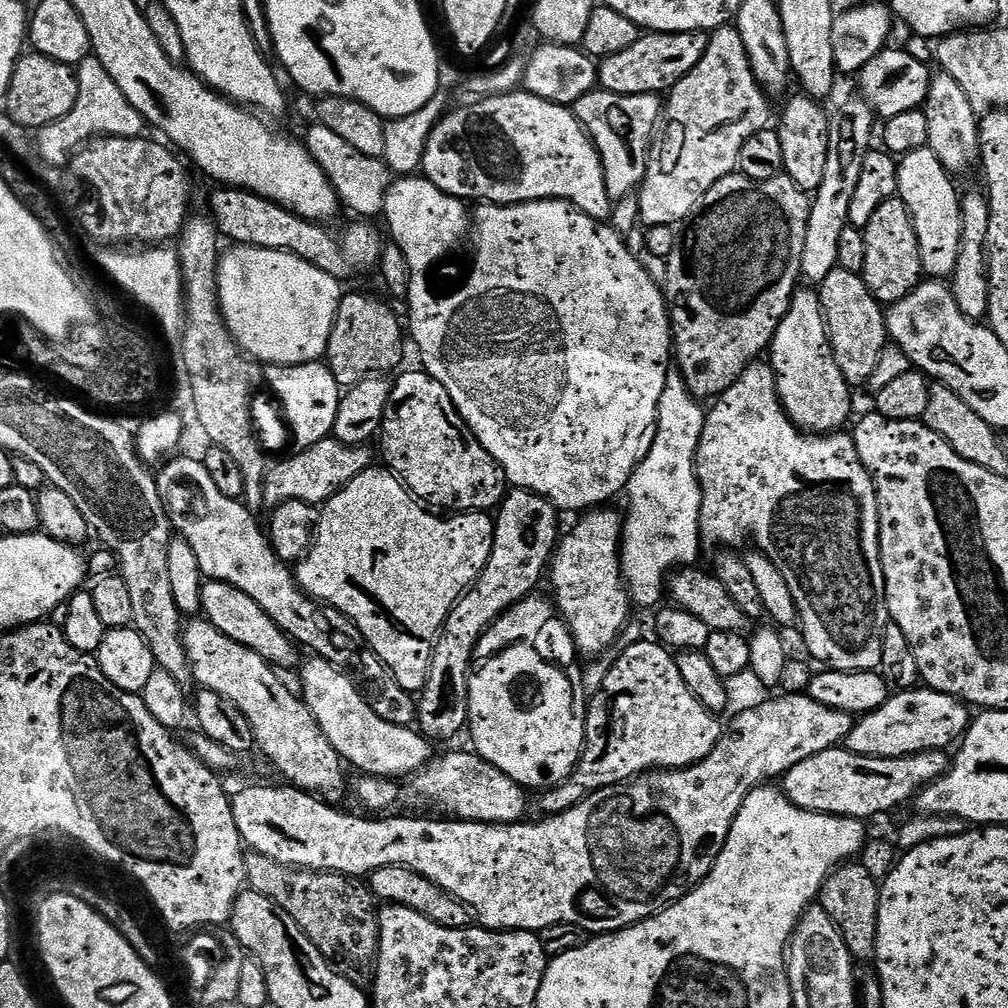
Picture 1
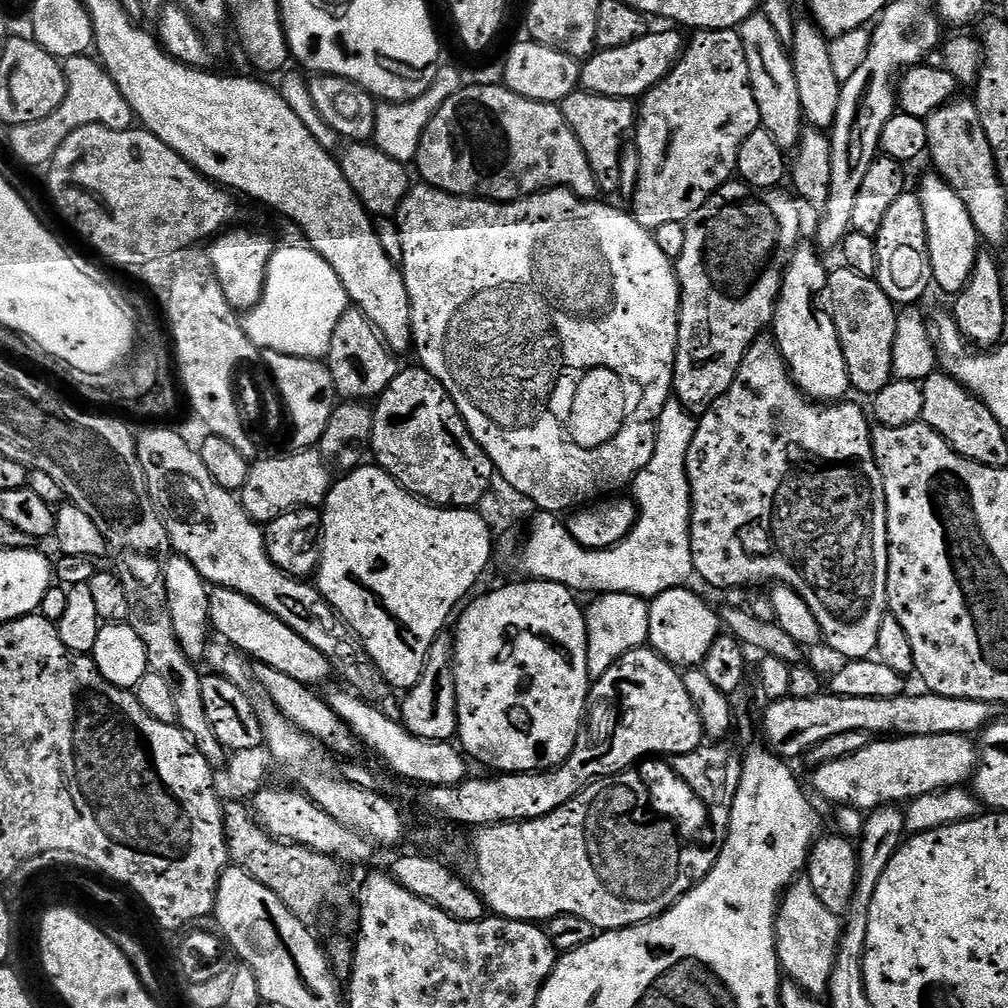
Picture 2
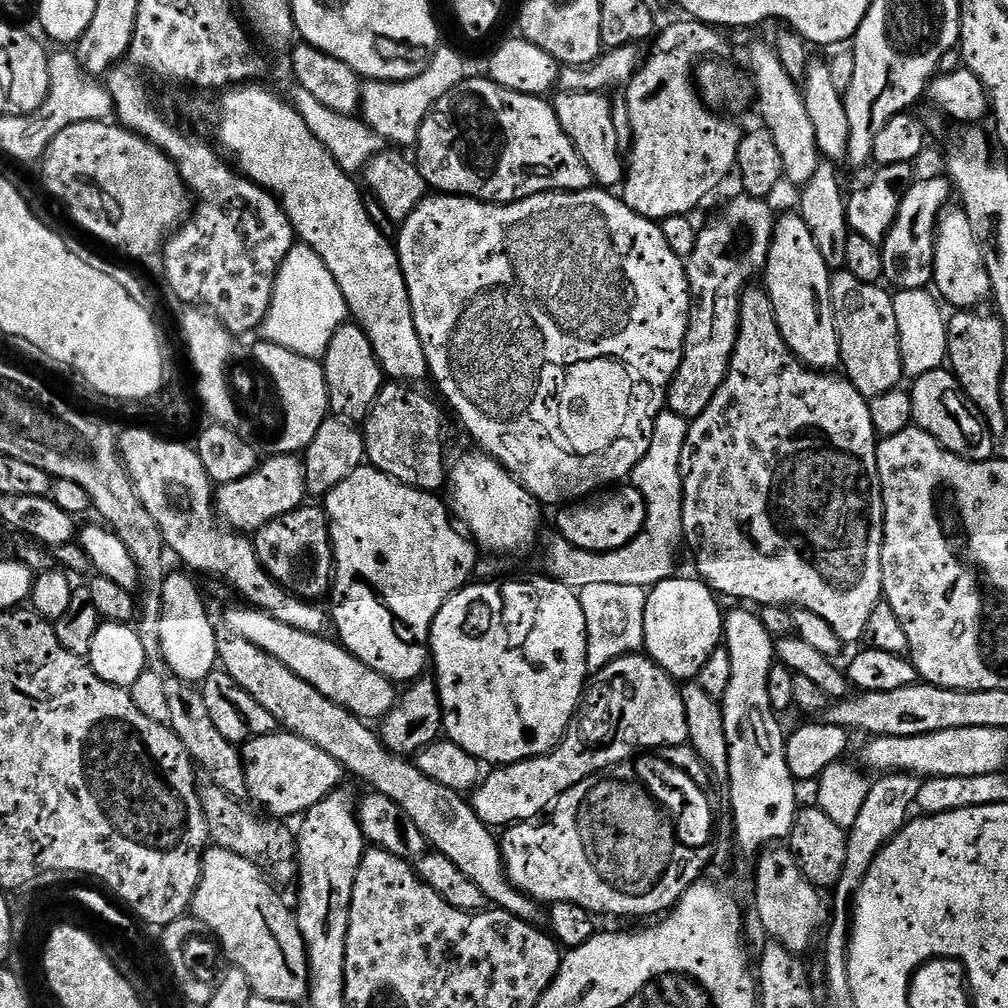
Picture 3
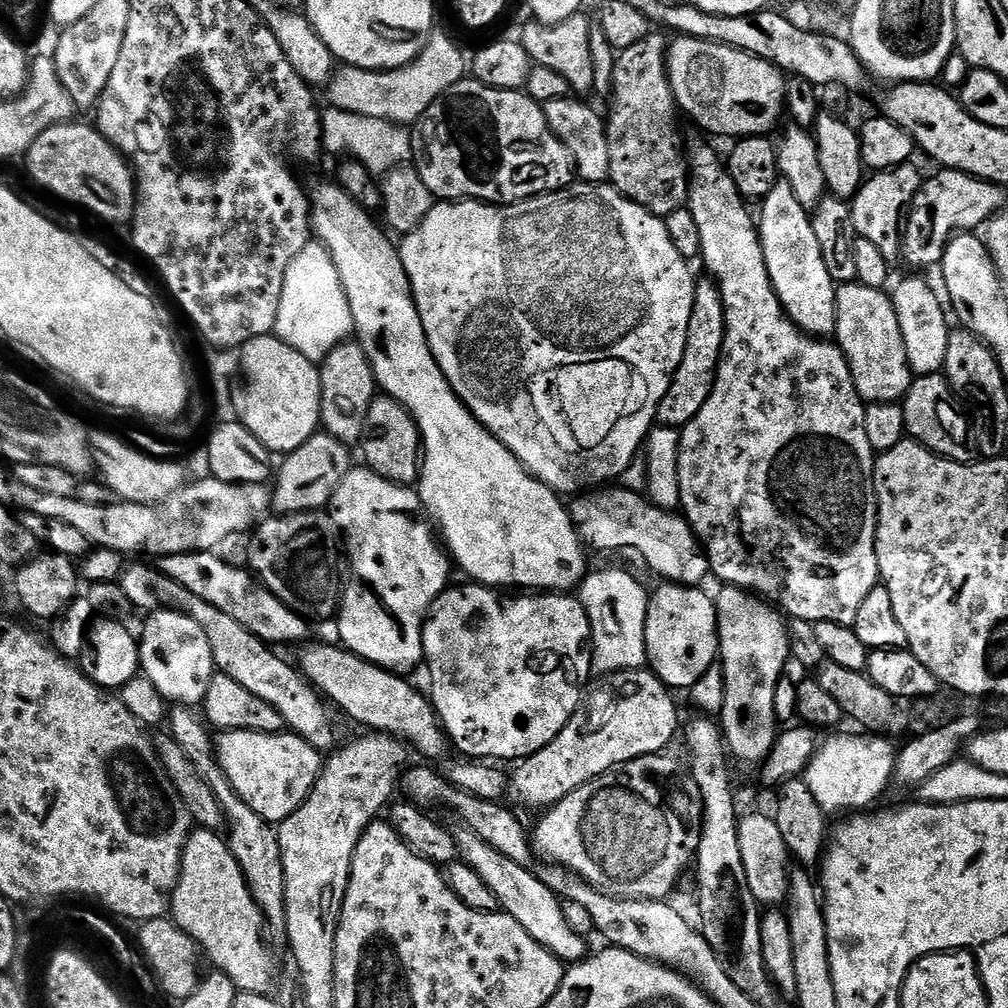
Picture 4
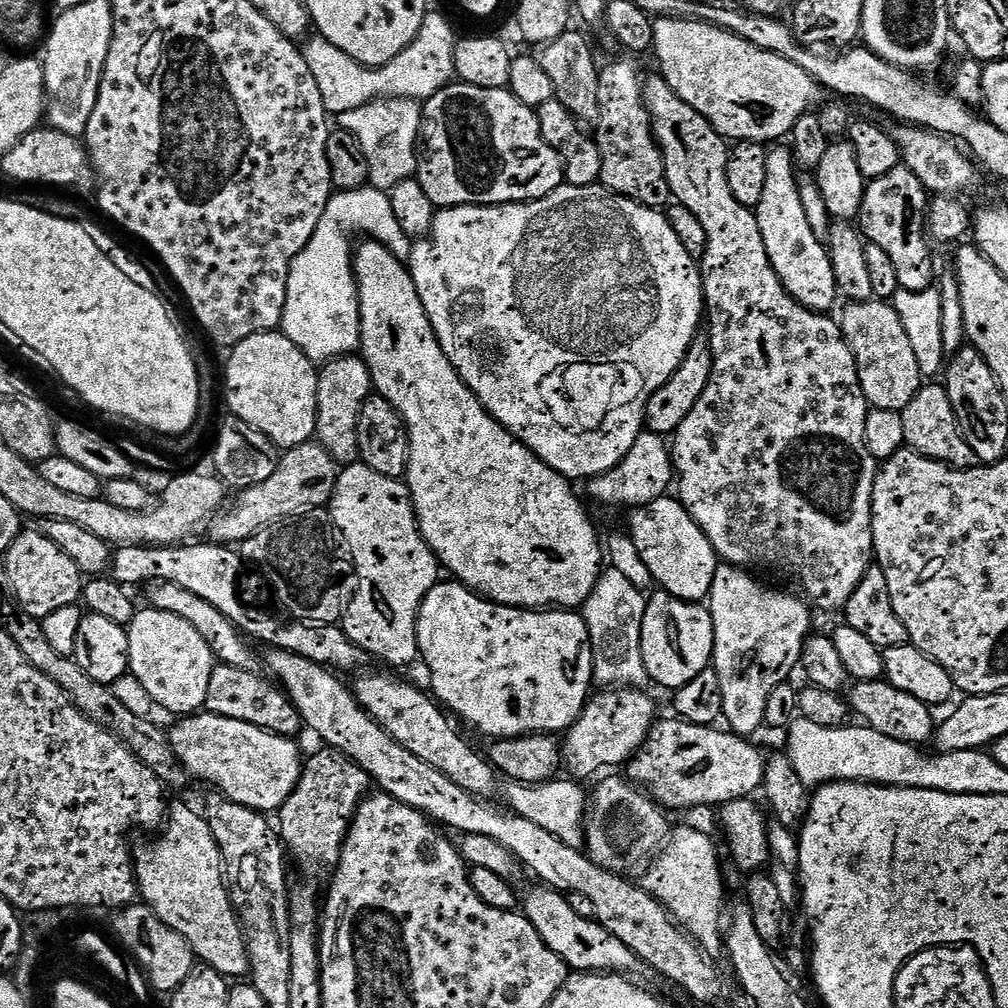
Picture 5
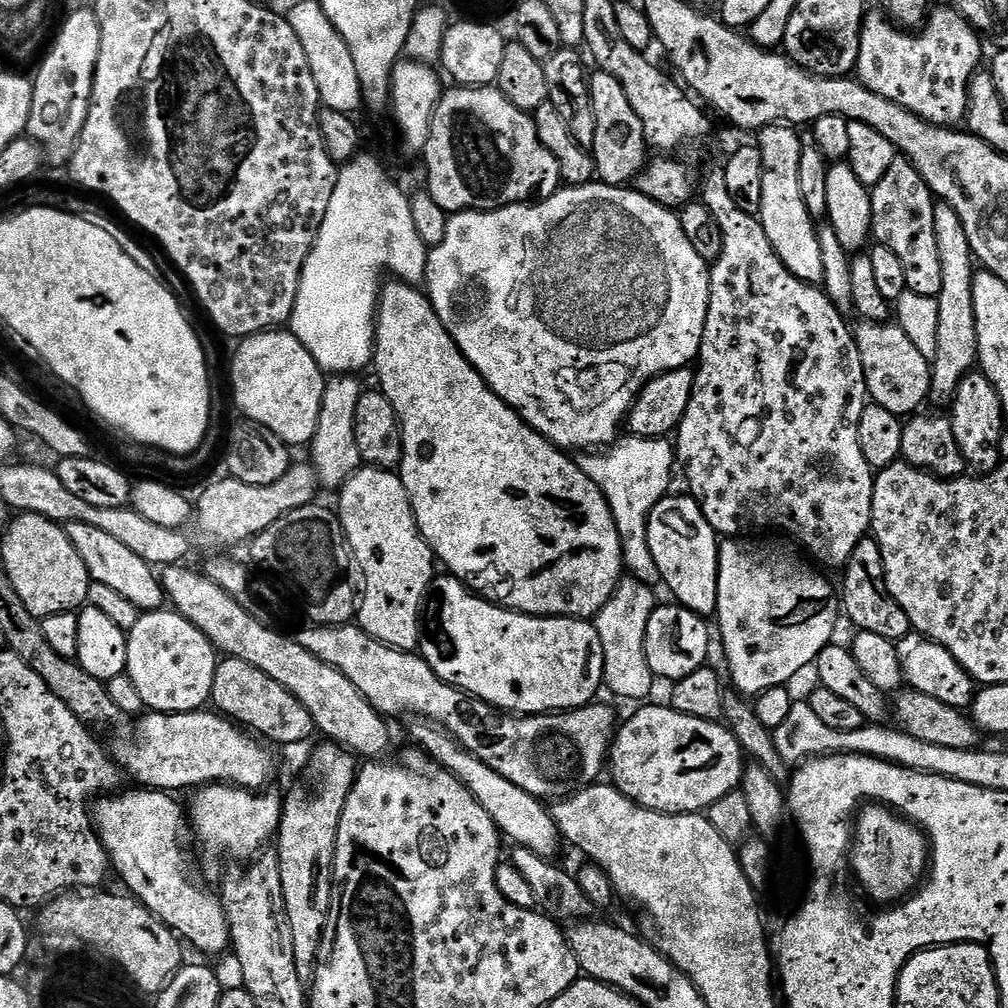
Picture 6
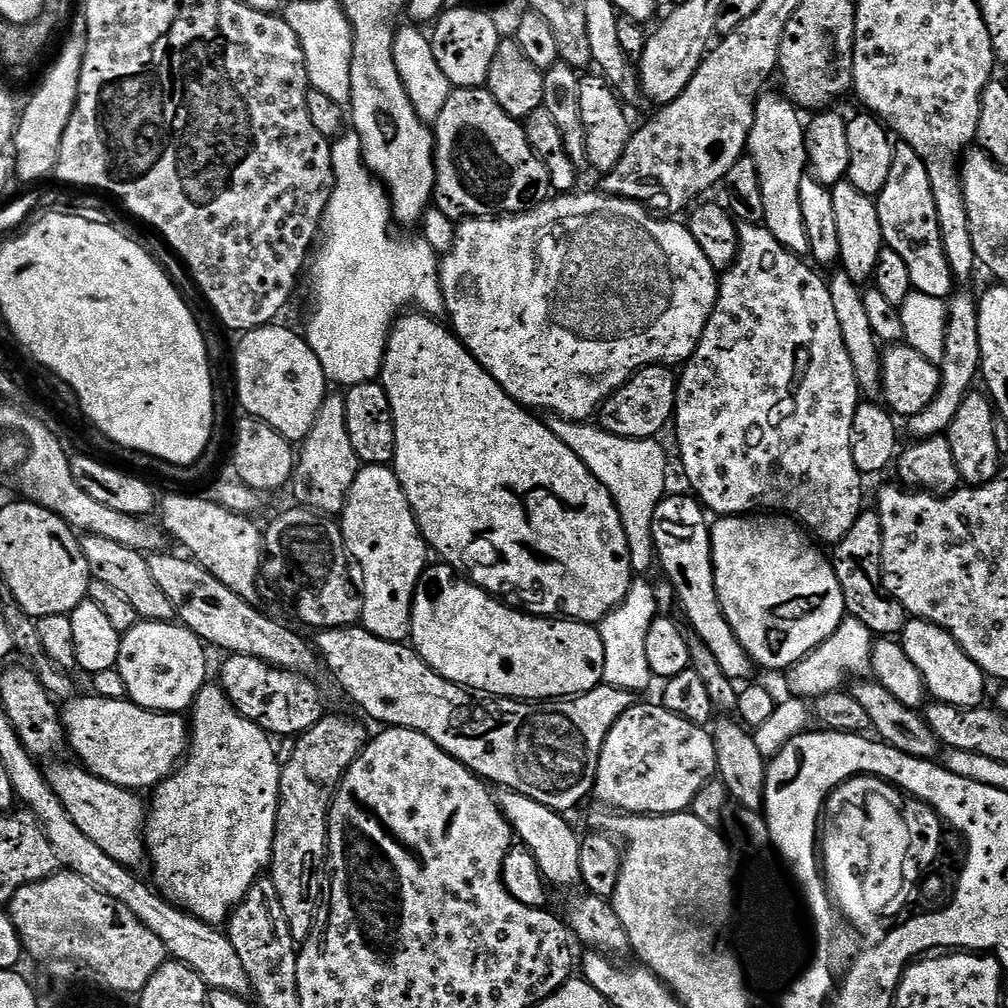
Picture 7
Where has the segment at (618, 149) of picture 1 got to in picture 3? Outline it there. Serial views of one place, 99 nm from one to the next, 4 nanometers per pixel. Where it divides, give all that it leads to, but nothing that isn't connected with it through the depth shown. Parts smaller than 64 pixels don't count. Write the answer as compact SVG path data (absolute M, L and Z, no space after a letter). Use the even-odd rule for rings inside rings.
M557 91L551 97L550 103L558 118L558 126L562 126L574 150L578 150L578 158L582 158L586 170L590 170L593 181L604 190L619 189L626 175L626 160L618 150L617 131L614 130L611 114L611 99L603 92L570 94Z

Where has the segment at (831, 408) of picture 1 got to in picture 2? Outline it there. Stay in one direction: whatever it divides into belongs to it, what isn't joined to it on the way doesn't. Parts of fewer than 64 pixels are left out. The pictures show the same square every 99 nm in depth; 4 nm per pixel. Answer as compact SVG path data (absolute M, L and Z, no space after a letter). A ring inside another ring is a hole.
M797 247L792 261L784 271L780 297L776 299L774 339L782 358L788 364L788 373L797 388L813 402L840 402L850 392L846 358L838 338L838 330L827 307L816 299L824 296L829 269L820 261L821 253L815 247Z

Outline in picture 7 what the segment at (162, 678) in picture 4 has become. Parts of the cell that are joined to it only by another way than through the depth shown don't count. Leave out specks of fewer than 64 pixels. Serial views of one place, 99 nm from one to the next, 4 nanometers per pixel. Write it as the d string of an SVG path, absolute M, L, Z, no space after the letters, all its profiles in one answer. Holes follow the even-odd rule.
M146 620L136 624L134 630L121 635L116 663L122 682L126 682L127 699L151 712L187 713L209 679L204 651L204 641L179 622Z

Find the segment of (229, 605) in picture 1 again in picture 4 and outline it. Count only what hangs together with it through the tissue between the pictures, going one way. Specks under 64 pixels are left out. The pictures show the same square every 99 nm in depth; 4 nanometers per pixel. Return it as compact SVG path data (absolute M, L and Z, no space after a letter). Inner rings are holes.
M335 643L311 644L304 646L309 648L301 650L298 661L304 679L337 709L340 707L354 723L361 724L364 730L399 736L415 751L417 748L428 762L436 762L432 760L440 760L450 752L448 733L440 723L440 717L432 707L431 699L425 693L423 696L408 681L411 679L395 672L388 672L385 668L380 668L361 656L355 656L347 648Z

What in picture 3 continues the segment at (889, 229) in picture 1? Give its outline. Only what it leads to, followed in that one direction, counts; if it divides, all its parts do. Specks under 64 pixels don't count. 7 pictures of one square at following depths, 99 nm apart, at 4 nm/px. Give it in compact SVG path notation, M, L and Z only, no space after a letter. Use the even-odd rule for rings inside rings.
M932 176L929 180L917 179L908 185L908 191L900 197L896 221L882 245L884 275L889 281L892 279L893 289L918 290L928 288L933 283L936 229L942 213L949 207L948 199L954 196L952 181L940 176Z

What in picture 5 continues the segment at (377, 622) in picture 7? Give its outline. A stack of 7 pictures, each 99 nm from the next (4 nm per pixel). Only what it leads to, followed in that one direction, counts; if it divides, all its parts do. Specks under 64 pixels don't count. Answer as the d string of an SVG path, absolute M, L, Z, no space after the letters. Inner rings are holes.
M362 462L347 465L336 477L330 515L337 533L348 543L347 555L356 567L358 581L356 596L342 621L348 641L361 653L369 652L388 664L417 663L416 619L426 594L441 579L442 568L420 532L407 483L403 479L386 478L386 474L378 474L378 470L370 470Z

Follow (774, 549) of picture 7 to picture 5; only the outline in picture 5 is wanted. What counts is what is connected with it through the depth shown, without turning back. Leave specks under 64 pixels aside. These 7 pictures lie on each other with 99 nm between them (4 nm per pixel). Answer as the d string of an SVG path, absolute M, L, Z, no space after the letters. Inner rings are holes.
M721 563L714 574L712 589L708 591L706 607L711 612L714 628L714 644L711 663L722 682L723 719L728 720L727 727L737 736L755 737L759 728L765 727L766 701L780 684L789 679L792 667L800 664L804 642L812 628L813 609L799 595L779 592L776 588L767 588L760 580L755 580L751 571L735 568L732 564Z

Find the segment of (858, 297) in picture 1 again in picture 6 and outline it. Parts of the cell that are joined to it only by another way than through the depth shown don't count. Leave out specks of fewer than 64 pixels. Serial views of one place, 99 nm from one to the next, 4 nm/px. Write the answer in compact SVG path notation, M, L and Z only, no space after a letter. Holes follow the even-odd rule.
M896 322L882 324L857 323L854 328L858 354L862 358L862 370L866 374L866 386L871 403L890 410L890 414L901 418L919 413L928 400L932 365L906 338Z

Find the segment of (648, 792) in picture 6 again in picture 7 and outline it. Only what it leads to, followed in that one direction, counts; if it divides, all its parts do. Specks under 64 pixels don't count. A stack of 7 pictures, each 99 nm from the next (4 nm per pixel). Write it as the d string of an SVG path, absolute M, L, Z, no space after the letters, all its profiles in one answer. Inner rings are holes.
M636 702L630 710L626 710L626 714L622 714L622 718L618 718L618 722L614 722L610 734L606 734L606 742L598 758L594 796L604 803L601 805L605 809L620 814L670 815L672 812L689 811L695 796L716 775L716 744L707 727L686 722L686 718L666 710L659 703Z

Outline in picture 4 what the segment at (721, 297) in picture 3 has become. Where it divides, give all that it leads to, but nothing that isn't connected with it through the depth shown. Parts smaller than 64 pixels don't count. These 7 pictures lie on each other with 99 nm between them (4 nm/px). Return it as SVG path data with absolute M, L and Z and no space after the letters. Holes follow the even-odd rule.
M704 278L703 281L701 279L696 286L694 310L690 314L688 345L682 354L682 362L676 373L672 375L670 386L656 411L656 420L663 427L683 430L694 418L694 414L698 414L698 410L702 410L702 406L706 406L706 398L710 398L710 390L716 381L716 371L724 349L725 330L726 318L720 290L717 288L715 280Z

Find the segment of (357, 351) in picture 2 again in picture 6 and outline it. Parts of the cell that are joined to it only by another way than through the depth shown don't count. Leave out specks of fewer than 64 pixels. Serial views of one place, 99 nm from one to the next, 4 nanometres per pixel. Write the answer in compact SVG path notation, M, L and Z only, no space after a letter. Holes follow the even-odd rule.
M336 374L324 386L322 410L318 414L318 430L310 445L310 463L316 470L316 479L321 489L343 488L344 483L362 467L358 442L354 438L354 410L358 410L358 398L362 391L362 385L356 380L359 379L352 374Z

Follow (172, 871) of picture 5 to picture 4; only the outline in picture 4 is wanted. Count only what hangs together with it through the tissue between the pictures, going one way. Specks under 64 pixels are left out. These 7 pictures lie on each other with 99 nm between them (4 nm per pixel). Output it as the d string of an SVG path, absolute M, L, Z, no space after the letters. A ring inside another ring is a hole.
M197 827L188 835L180 863L180 877L170 897L175 927L195 940L212 959L211 967L224 972L237 990L271 993L276 980L276 960L264 945L266 921L254 902L246 878L220 832Z

